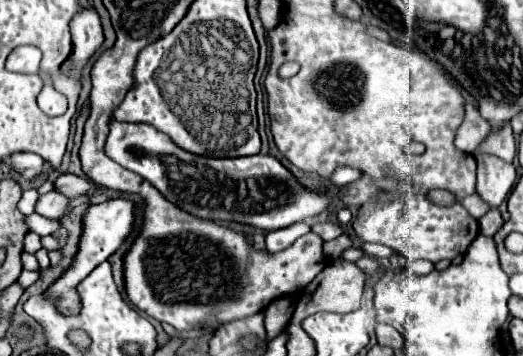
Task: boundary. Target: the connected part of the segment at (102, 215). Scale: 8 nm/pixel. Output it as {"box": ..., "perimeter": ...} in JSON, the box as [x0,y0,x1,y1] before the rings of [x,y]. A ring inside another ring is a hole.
{"box":[46,198,134,316],"perimeter":[[[114,198],[114,200],[104,202],[104,204],[92,204],[86,210],[86,214],[84,214],[84,232],[82,232],[82,238],[80,238],[78,256],[76,256],[74,264],[70,266],[70,270],[66,270],[62,274],[62,278],[56,280],[56,284],[52,284],[46,290],[48,294],[60,296],[58,308],[60,308],[62,314],[68,316],[68,314],[76,314],[80,310],[74,286],[80,280],[84,280],[100,262],[108,260],[108,256],[114,254],[124,244],[124,240],[132,234],[132,230],[134,230],[134,202],[128,200],[128,198]]]}

